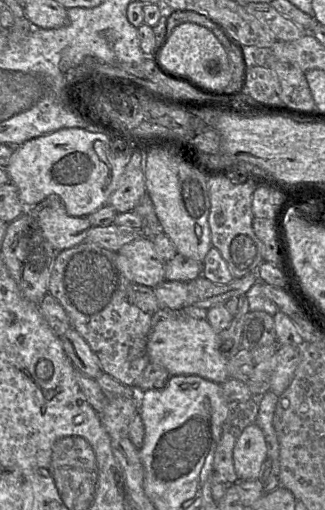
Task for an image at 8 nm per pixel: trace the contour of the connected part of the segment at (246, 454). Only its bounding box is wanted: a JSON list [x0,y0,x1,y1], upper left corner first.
[233,423,267,481]

